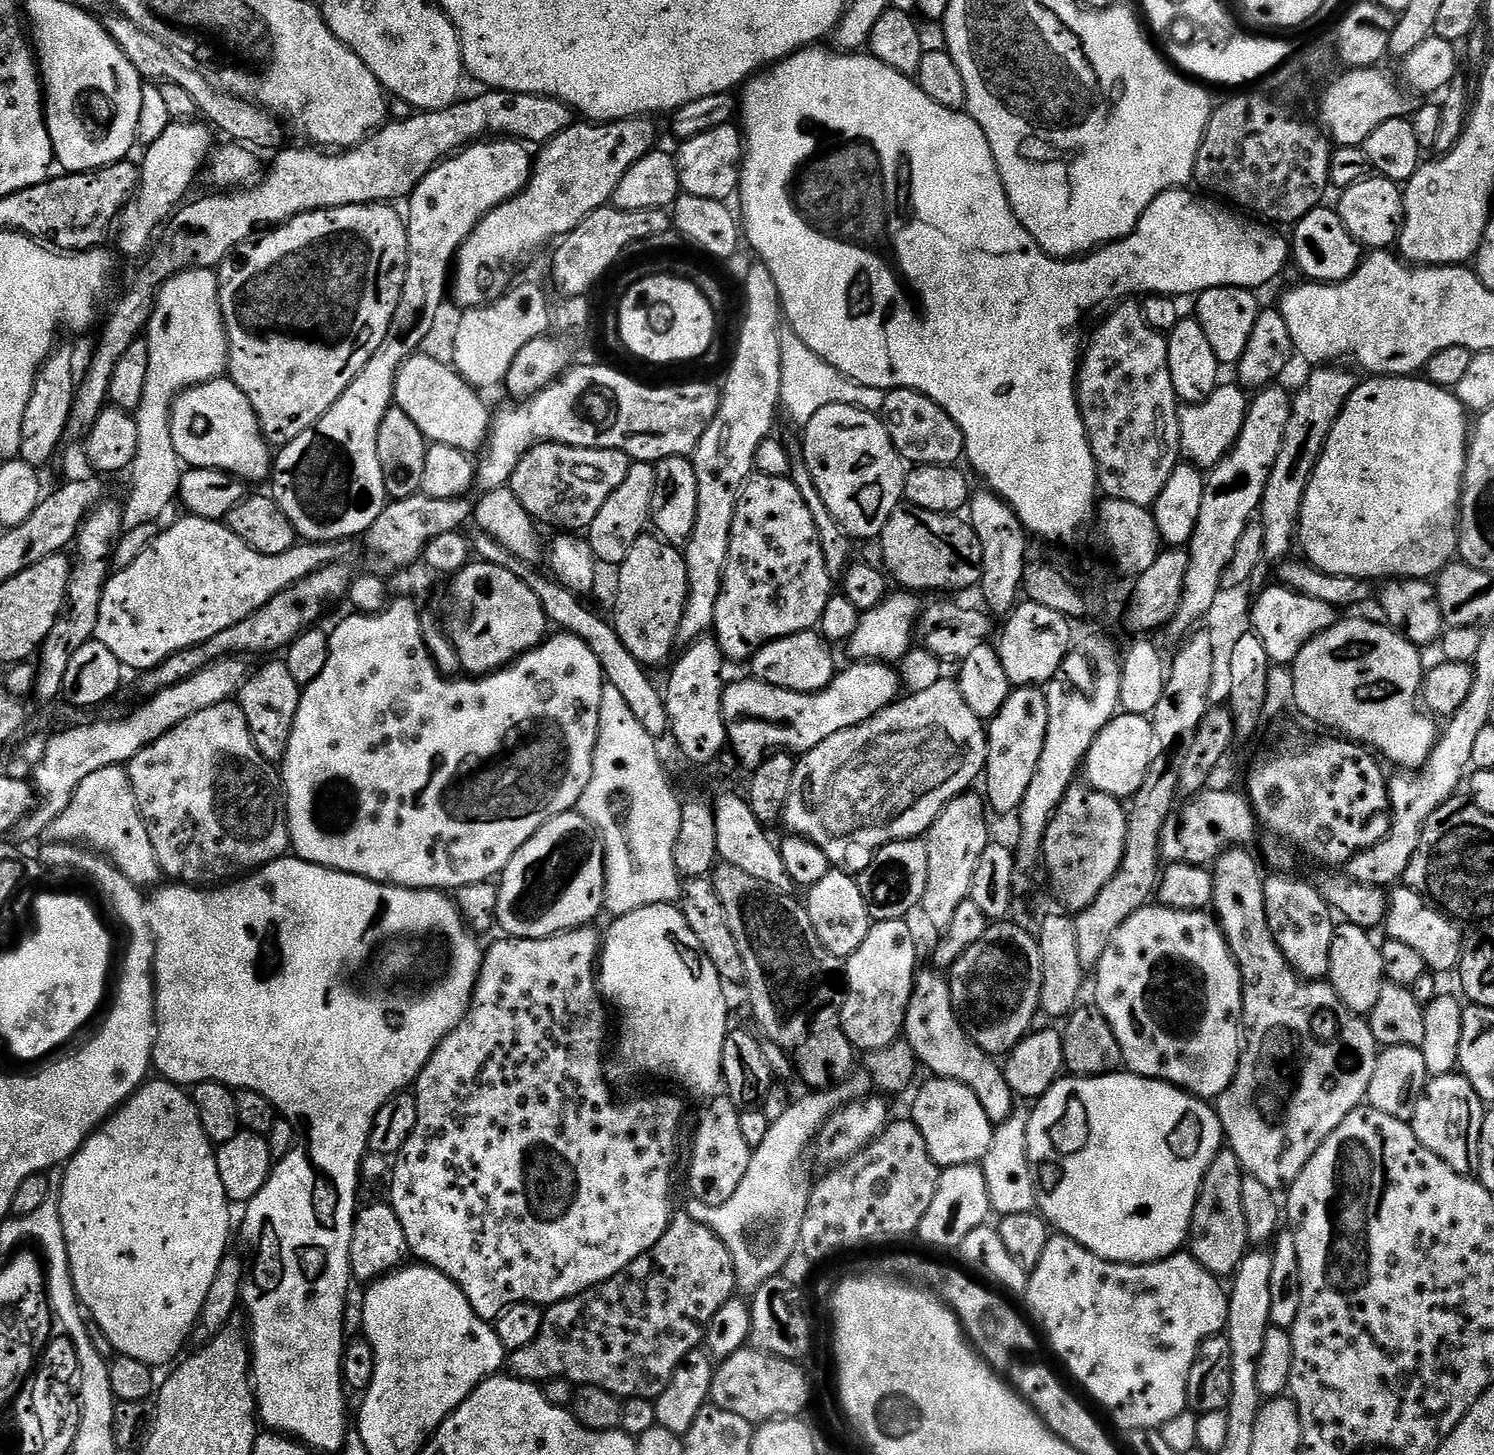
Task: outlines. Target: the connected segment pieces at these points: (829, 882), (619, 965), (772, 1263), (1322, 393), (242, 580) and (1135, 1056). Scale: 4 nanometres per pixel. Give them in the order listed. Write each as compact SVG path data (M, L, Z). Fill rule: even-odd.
M833 870L826 874L826 878L821 878L819 882L814 882L814 886L807 889L806 907L808 917L814 926L814 934L818 934L818 942L830 954L841 958L847 958L866 942L866 934L873 926L872 915L868 913L865 889L860 888L860 884L849 873L844 870Z
M655 904L646 906L642 910L634 910L625 916L617 916L611 921L612 925L602 936L602 947L598 961L598 983L601 993L609 1005L616 1007L620 1015L620 1041L616 1044L616 1061L611 1061L610 1076L613 1081L620 1080L623 1076L661 1076L664 1080L673 1080L681 1084L692 1096L708 1096L721 1087L724 1067L722 1066L722 1054L724 1053L724 1040L728 1037L730 1025L728 1025L728 996L724 993L725 981L720 979L718 970L714 970L714 962L706 958L706 950L698 943L698 937L694 930L686 923L686 918L680 912L676 904Z
M849 1079L827 1090L813 1091L808 1094L812 1096L802 1097L797 1104L796 1101L789 1103L786 1114L769 1123L762 1146L752 1150L750 1166L746 1166L746 1178L742 1178L738 1190L734 1190L734 1194L730 1194L730 1198L726 1198L722 1206L706 1206L706 1202L689 1199L686 1215L702 1222L702 1226L722 1238L734 1262L736 1283L741 1289L745 1288L748 1294L755 1294L763 1284L777 1279L783 1273L780 1271L791 1262L792 1255L797 1255L802 1234L802 1218L806 1218L808 1196L812 1192L810 1179L804 1173L804 1151L807 1148L809 1151L816 1133L833 1112L869 1091L870 1084L867 1079L856 1079ZM759 1220L773 1220L776 1223L772 1241L761 1250L760 1256L752 1249L752 1240L748 1237L748 1231Z
M1316 366L1311 369L1312 373L1304 380L1300 393L1292 396L1292 413L1290 422L1286 422L1286 434L1282 438L1282 450L1278 450L1278 462L1274 462L1274 470L1266 482L1264 497L1258 509L1258 520L1264 523L1264 556L1268 560L1280 562L1289 555L1294 548L1294 537L1298 532L1300 522L1300 507L1304 501L1304 491L1312 471L1316 469L1316 463L1320 457L1320 451L1324 449L1326 438L1338 418L1338 414L1346 406L1350 394L1356 389L1358 377L1355 371L1347 372L1344 366Z
M184 514L168 529L161 531L146 546L142 554L130 566L113 571L104 584L102 606L98 606L98 626L95 639L118 658L125 668L133 668L137 674L149 672L175 652L198 646L222 630L230 630L238 622L250 618L270 598L282 594L294 582L314 574L327 564L341 563L352 552L353 545L346 540L335 540L329 544L298 542L286 554L258 554L238 534L229 530L227 523L207 520L201 516Z
M1145 906L1134 914L1130 914L1130 918L1126 918L1126 922L1118 926L1114 938L1110 938L1110 946L1106 946L1098 966L1094 969L1094 976L1096 976L1094 1004L1104 1015L1106 1022L1110 1022L1110 1030L1114 1030L1114 1038L1118 1038L1118 1046L1122 1050L1122 1064L1127 1071L1134 1076L1144 1076L1147 1080L1164 1080L1167 1084L1173 1084L1176 1088L1182 1088L1185 1092L1212 1102L1228 1089L1240 1061L1242 1047L1240 1016L1244 1013L1244 991L1240 981L1240 971L1236 965L1236 959L1232 956L1232 951L1228 949L1224 931L1207 911L1187 912L1163 906L1152 907Z

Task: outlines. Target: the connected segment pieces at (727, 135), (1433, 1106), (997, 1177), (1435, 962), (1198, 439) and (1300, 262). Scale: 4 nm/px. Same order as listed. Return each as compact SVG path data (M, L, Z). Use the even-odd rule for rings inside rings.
M735 123L723 124L714 130L706 130L694 138L683 141L680 149L674 152L681 189L689 196L727 201L728 196L735 197L740 186L740 170L744 162L744 137Z
M1462 1074L1433 1076L1424 1086L1424 1092L1416 1100L1411 1118L1412 1129L1422 1146L1430 1150L1450 1170L1459 1176L1469 1175L1474 1168L1474 1120L1472 1124L1474 1093L1470 1082Z
M1013 1107L1006 1119L995 1125L990 1138L990 1150L986 1150L980 1169L986 1178L986 1194L990 1194L990 1206L997 1217L1010 1214L1026 1214L1036 1208L1036 1179L1030 1170L1030 1158L1026 1150L1026 1130L1028 1129L1027 1107Z
M1396 886L1391 889L1388 896L1388 915L1384 917L1382 925L1383 931L1388 931L1387 939L1406 942L1406 946L1418 950L1425 965L1433 973L1441 974L1440 972L1448 972L1451 968L1453 971L1459 965L1462 932L1455 927L1459 928L1414 890L1410 890L1407 886Z
M1221 383L1201 404L1184 404L1180 414L1180 450L1201 470L1211 470L1236 444L1248 413L1250 396L1239 383Z
M1321 206L1310 210L1310 214L1306 214L1306 218L1298 221L1291 232L1291 259L1300 267L1300 272L1304 275L1301 277L1307 278L1309 281L1337 284L1350 278L1350 274L1354 274L1360 265L1361 245L1357 244L1355 238L1350 234L1350 230L1346 230L1339 211L1335 207Z

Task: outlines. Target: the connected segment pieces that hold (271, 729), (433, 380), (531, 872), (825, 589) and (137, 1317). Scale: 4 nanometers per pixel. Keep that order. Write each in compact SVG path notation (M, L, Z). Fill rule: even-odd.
M280 658L269 659L272 660L269 664L262 665L257 672L255 669L255 671L249 675L239 690L238 703L246 714L246 722L252 731L254 746L258 746L258 754L262 754L262 758L266 758L271 764L279 765L281 761L283 761L286 750L290 746L290 734L294 730L294 718L298 714L302 685L298 682L294 682L287 663L285 663L283 659L276 659Z
M425 354L409 356L396 371L395 407L410 414L414 426L432 444L456 447L467 454L479 453L488 439L493 418L480 396L483 395L467 384L453 365L436 362Z
M579 811L563 812L560 816L554 816L544 823L533 836L526 841L510 858L510 862L498 880L500 893L498 894L498 910L496 911L496 922L499 931L517 940L541 940L547 936L557 936L560 932L569 932L572 928L583 928L593 923L596 915L604 912L604 843L600 841L600 834L593 824L580 815Z
M753 475L744 485L734 510L722 590L718 594L718 606L714 606L712 628L724 652L725 661L751 661L752 655L764 644L799 632L813 631L820 623L822 610L826 610L826 602L834 595L832 584L834 578L828 572L826 558L818 542L814 517L806 507L806 502L802 502L798 486L794 486L788 476Z
M163 1078L149 1079L141 1084L84 1141L84 1145L68 1161L63 1172L64 1181L58 1184L58 1203L60 1205L62 1234L66 1242L68 1265L70 1266L72 1285L76 1291L77 1301L82 1305L83 1311L90 1317L91 1323L97 1324L102 1330L102 1334L106 1334L106 1338L110 1338L110 1342L117 1354L129 1356L149 1366L168 1363L168 1365L171 1365L181 1355L179 1352L183 1350L184 1343L190 1340L193 1335L203 1303L206 1302L206 1294L209 1293L210 1286L213 1285L214 1276L219 1270L219 1264L229 1251L228 1235L231 1232L233 1235L234 1232L234 1220L232 1224L231 1212L233 1209L230 1207L226 1190L222 1186L222 1177L218 1175L216 1148L212 1141L209 1140L206 1130L202 1130L202 1122L198 1118L198 1110L191 1095L181 1085L174 1084L170 1080Z

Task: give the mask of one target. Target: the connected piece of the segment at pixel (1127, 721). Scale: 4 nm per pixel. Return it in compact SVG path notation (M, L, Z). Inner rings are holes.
M1113 716L1098 738L1094 738L1082 763L1082 776L1088 779L1085 780L1087 787L1102 794L1110 794L1121 802L1127 801L1140 789L1142 782L1146 782L1153 750L1154 730L1148 716Z

